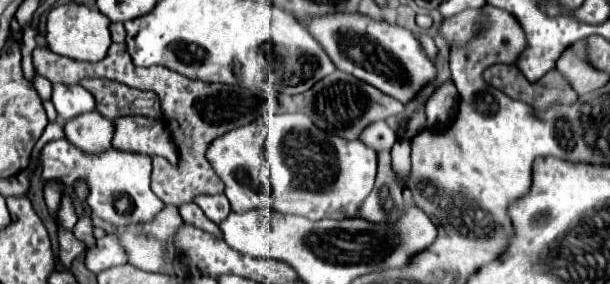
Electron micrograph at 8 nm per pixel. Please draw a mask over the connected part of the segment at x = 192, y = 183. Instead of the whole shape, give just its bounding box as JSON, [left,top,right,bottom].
[34,44,258,238]

